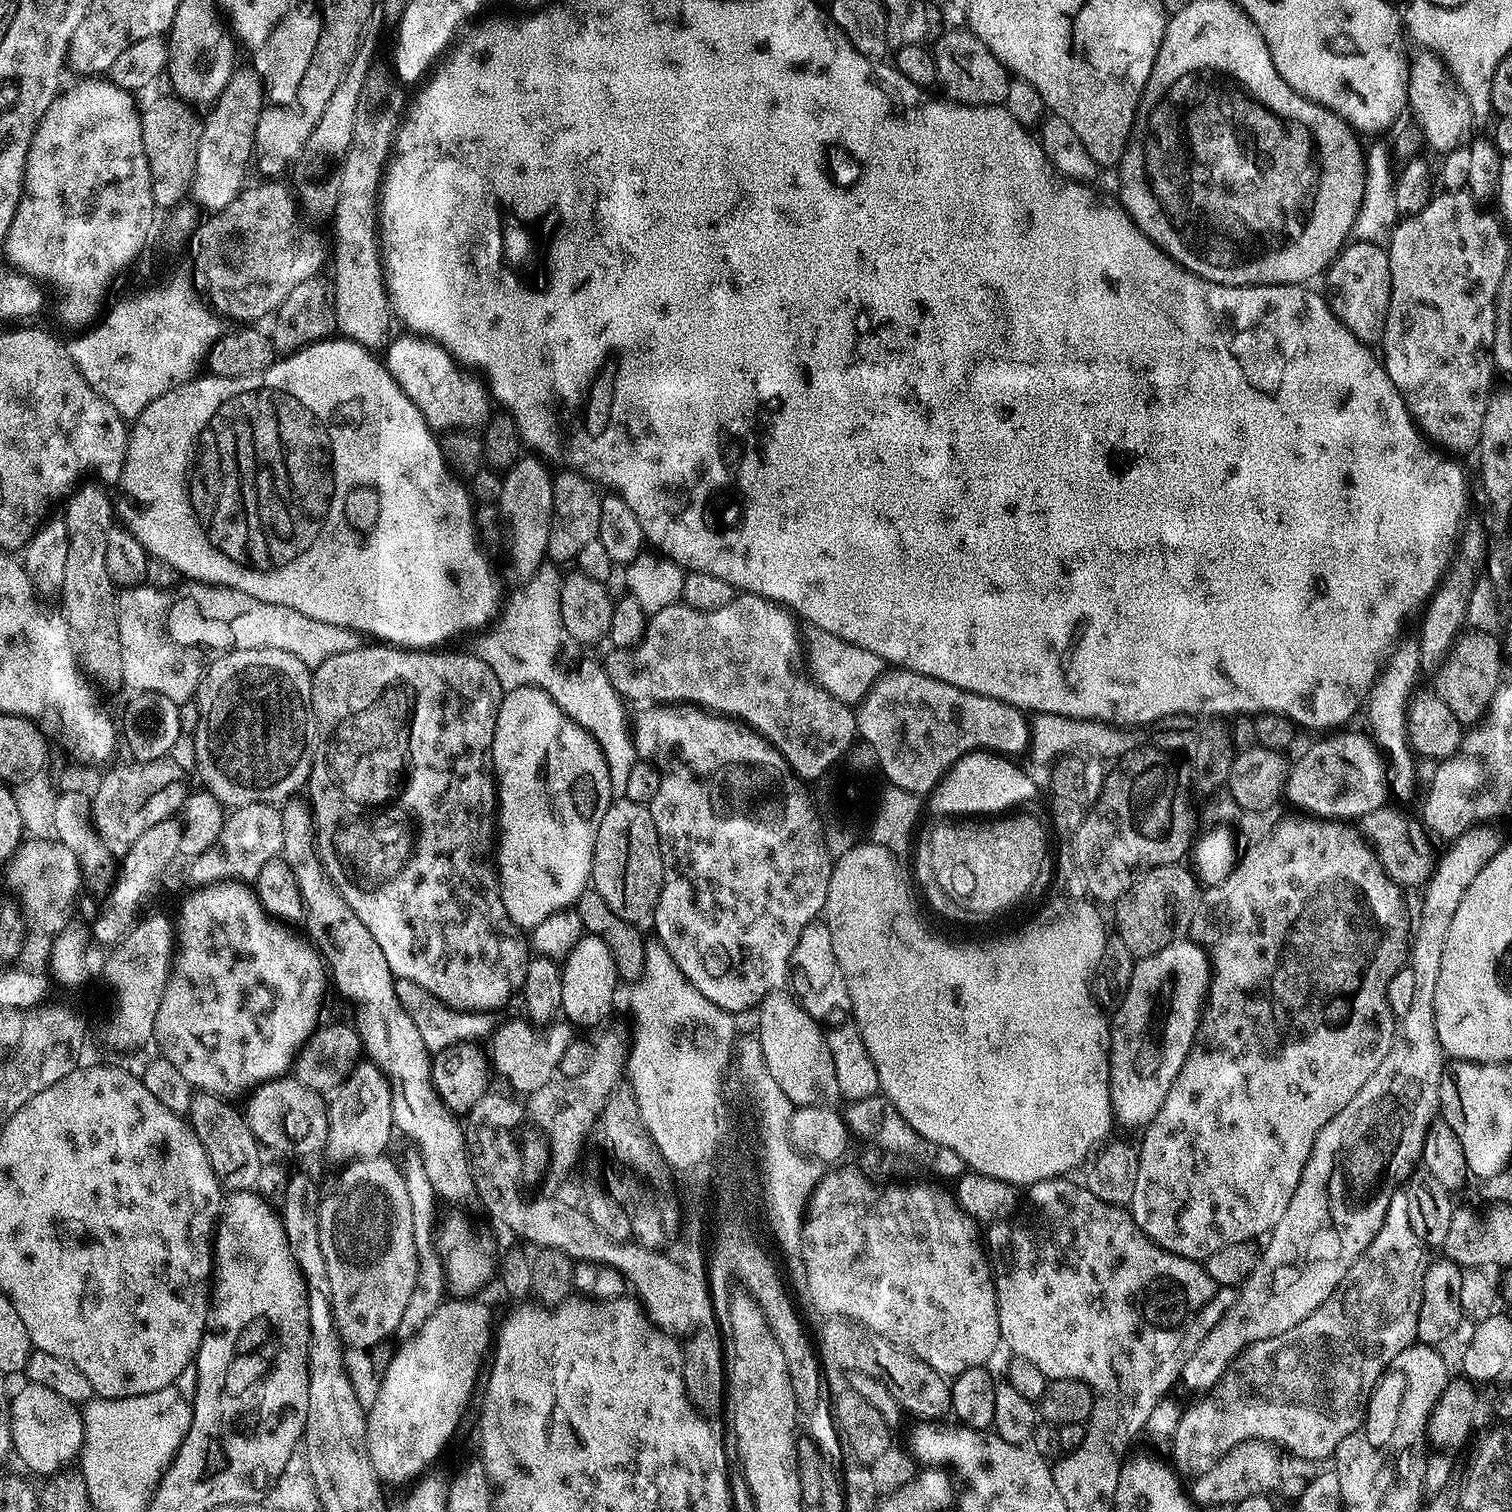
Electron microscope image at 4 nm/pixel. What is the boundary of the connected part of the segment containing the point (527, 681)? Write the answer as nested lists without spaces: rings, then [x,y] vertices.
[[[545,562],[533,576],[527,577],[525,586],[521,592],[513,594],[510,606],[505,607],[502,617],[504,620],[499,624],[496,633],[488,636],[480,644],[478,655],[490,670],[498,678],[498,682],[505,690],[510,688],[540,688],[565,714],[578,725],[584,728],[596,740],[606,758],[606,766],[610,774],[610,786],[613,797],[623,797],[626,790],[626,777],[630,774],[630,766],[634,766],[638,759],[636,755],[636,742],[633,729],[628,726],[628,716],[624,713],[625,701],[614,690],[610,678],[606,674],[603,663],[597,660],[564,660],[564,644],[568,640],[568,632],[562,622],[560,613],[560,582],[562,572],[555,563]]]

